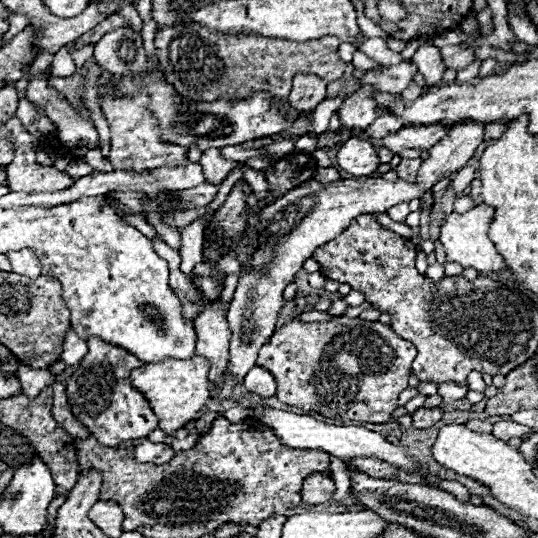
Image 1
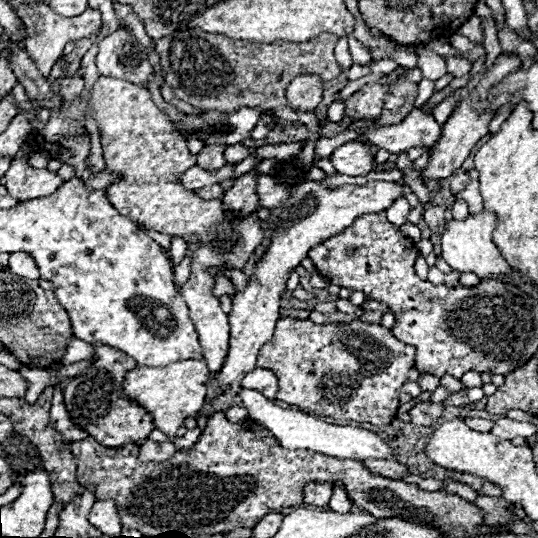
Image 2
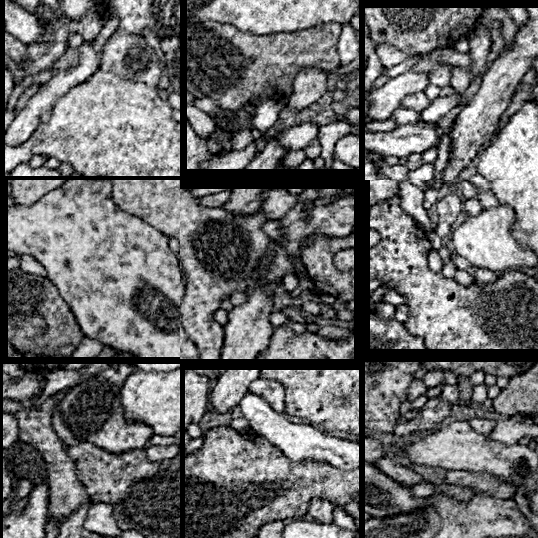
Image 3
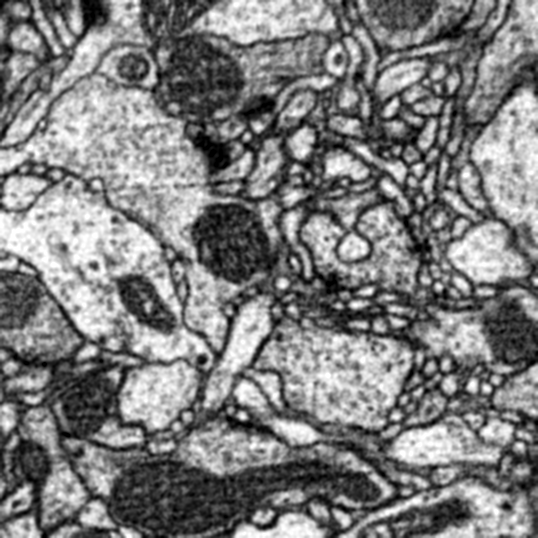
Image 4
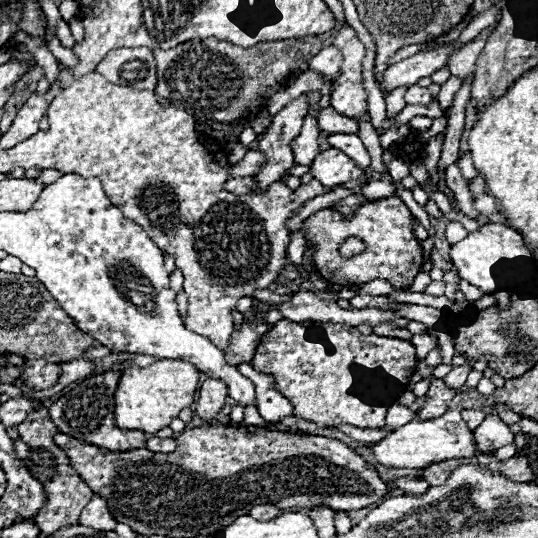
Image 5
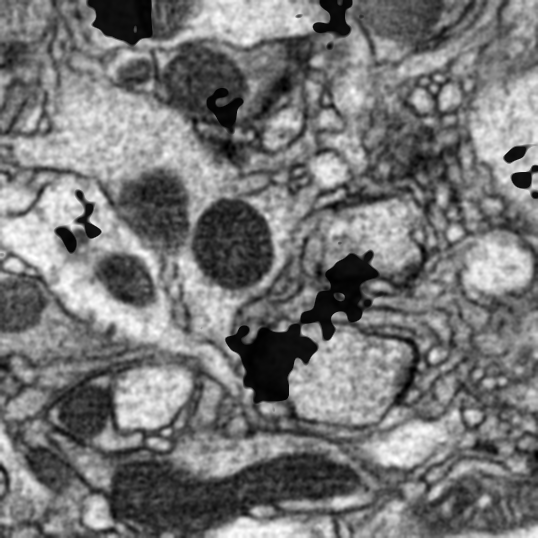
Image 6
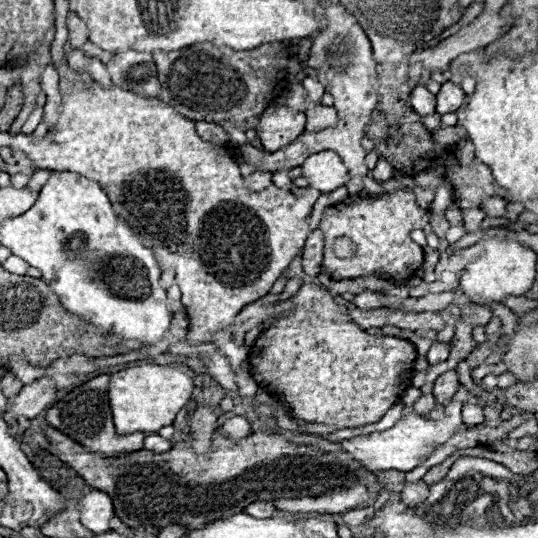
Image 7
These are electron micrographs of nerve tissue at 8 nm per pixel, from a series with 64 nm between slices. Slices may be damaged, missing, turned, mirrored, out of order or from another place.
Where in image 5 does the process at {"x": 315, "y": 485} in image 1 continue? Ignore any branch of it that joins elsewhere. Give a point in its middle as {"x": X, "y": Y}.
{"x": 323, "y": 517}

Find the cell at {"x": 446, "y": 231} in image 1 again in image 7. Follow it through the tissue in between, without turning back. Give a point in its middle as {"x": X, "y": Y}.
{"x": 507, "y": 268}

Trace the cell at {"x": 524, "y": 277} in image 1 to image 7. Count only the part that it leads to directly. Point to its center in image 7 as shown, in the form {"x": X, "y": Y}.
{"x": 524, "y": 118}

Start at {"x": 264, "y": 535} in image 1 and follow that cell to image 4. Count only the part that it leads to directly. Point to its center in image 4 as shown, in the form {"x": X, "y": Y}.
{"x": 265, "y": 517}

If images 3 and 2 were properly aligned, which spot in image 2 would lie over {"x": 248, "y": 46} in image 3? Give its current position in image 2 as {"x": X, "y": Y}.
{"x": 241, "y": 57}

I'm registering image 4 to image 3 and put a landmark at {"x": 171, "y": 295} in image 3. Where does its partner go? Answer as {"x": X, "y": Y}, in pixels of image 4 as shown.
{"x": 164, "y": 297}

